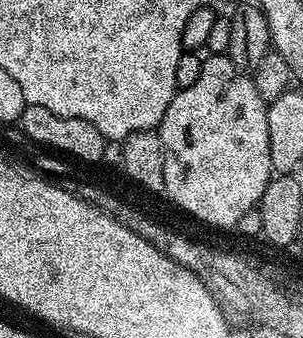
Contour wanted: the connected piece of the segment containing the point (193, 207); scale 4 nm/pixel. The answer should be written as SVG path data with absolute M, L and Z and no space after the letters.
M208 56L201 67L201 76L193 87L176 92L165 111L163 122L157 126L165 151L165 197L189 216L207 225L216 225L219 229L238 226L241 215L258 206L273 176L269 159L267 107L268 102L257 95L254 80L244 70L237 68L230 56Z

